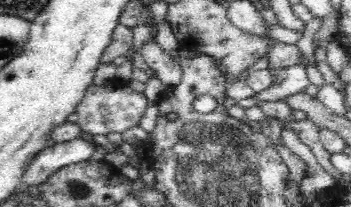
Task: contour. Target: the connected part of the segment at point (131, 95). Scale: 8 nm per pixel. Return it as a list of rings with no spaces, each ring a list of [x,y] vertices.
[[[113,79],[104,85],[92,84],[76,108],[79,116],[76,125],[83,132],[87,132],[92,136],[106,136],[109,133],[122,134],[129,128],[139,125],[147,107],[148,99],[144,93],[131,89],[127,82],[119,82],[117,79]]]

